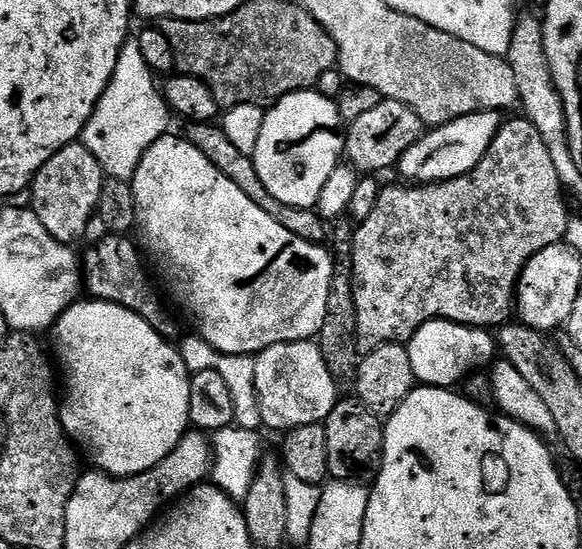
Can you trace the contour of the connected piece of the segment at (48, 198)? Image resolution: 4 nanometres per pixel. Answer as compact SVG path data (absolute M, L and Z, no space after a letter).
M82 144L62 148L32 177L30 209L42 220L42 228L65 244L79 243L86 232L86 224L96 217L96 206L102 196L106 175L98 160Z

